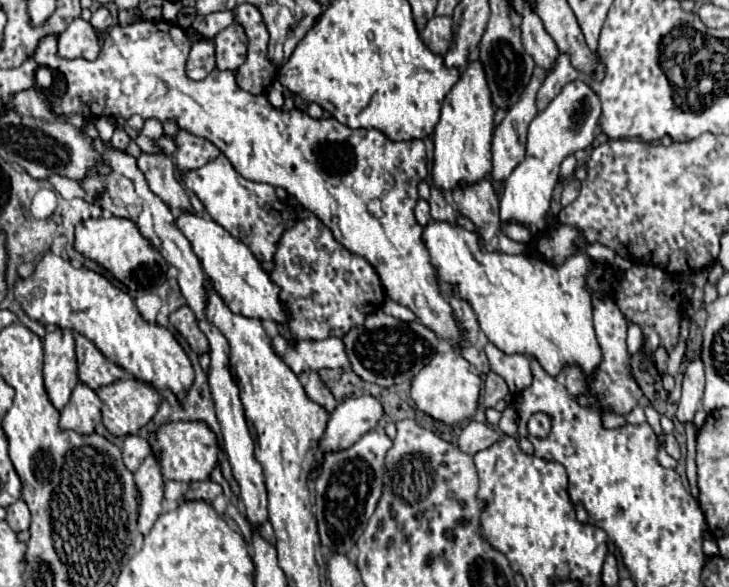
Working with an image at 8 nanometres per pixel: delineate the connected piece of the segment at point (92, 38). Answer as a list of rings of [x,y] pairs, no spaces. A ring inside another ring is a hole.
[[[82,17],[74,19],[64,33],[60,33],[58,39],[58,53],[62,57],[74,59],[74,57],[84,57],[84,59],[96,59],[100,53],[100,37],[98,31],[84,21]]]

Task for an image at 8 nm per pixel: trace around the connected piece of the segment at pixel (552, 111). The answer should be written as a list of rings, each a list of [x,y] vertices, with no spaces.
[[[578,79],[568,83],[560,95],[556,95],[550,105],[538,113],[530,127],[528,127],[528,145],[526,145],[526,159],[512,171],[512,175],[504,183],[504,193],[500,199],[500,221],[506,223],[518,223],[526,225],[532,235],[540,235],[546,229],[546,215],[550,209],[550,199],[554,185],[558,183],[560,163],[580,151],[592,145],[596,127],[602,115],[600,97],[588,89],[588,85],[580,83]]]

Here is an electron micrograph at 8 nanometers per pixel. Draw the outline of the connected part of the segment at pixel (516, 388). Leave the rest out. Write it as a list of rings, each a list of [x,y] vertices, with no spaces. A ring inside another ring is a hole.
[[[486,343],[484,351],[490,359],[492,371],[498,373],[508,383],[512,393],[520,393],[522,389],[526,389],[532,383],[530,357],[528,355],[508,355],[492,343]]]

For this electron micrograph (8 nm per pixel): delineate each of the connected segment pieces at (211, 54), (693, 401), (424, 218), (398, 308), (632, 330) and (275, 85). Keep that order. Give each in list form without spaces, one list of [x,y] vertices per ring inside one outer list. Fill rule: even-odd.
[[[200,39],[192,45],[186,73],[190,79],[200,81],[215,69],[215,47],[212,39]]]
[[[690,355],[690,363],[682,381],[682,397],[678,401],[676,419],[680,423],[692,423],[696,411],[702,405],[702,393],[704,393],[704,365],[700,359],[694,359]]]
[[[418,199],[418,205],[416,205],[416,221],[422,227],[430,221],[430,207],[428,207],[428,201],[424,201],[424,199]]]
[[[386,299],[386,303],[382,305],[382,311],[384,311],[386,315],[392,315],[392,317],[404,319],[404,321],[414,321],[414,319],[416,319],[416,315],[414,315],[408,307],[404,307],[404,305],[400,305],[400,303],[392,301],[392,299]]]
[[[630,323],[628,325],[626,342],[629,355],[632,357],[632,355],[640,349],[642,342],[642,330],[639,325],[636,325],[635,323]]]
[[[274,79],[274,81],[272,81],[272,87],[268,87],[268,91],[266,91],[268,101],[270,101],[274,107],[278,107],[278,109],[284,105],[282,91],[284,91],[284,87],[280,85],[280,81],[278,81],[278,79]]]

